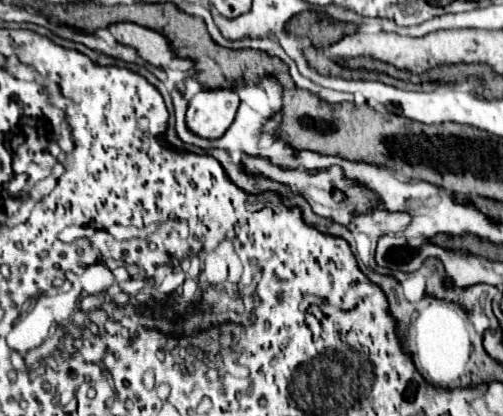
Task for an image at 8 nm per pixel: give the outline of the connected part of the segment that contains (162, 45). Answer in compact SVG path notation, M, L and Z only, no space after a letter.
M111 23L107 27L111 31L111 35L123 43L129 45L133 49L137 49L137 53L151 65L155 67L163 67L163 69L179 69L183 73L193 73L195 69L195 61L189 57L179 57L173 49L171 49L171 41L167 35L137 25L137 23Z

